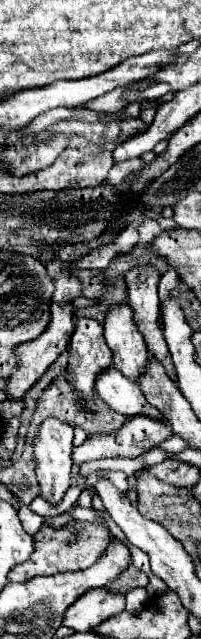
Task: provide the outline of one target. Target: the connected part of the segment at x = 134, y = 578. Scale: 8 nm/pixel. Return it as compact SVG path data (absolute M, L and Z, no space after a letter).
M130 566L124 574L120 574L120 580L116 580L116 584L110 584L110 590L118 590L118 592L130 592L134 588L140 586L148 586L148 576L142 570L136 570L134 566Z

